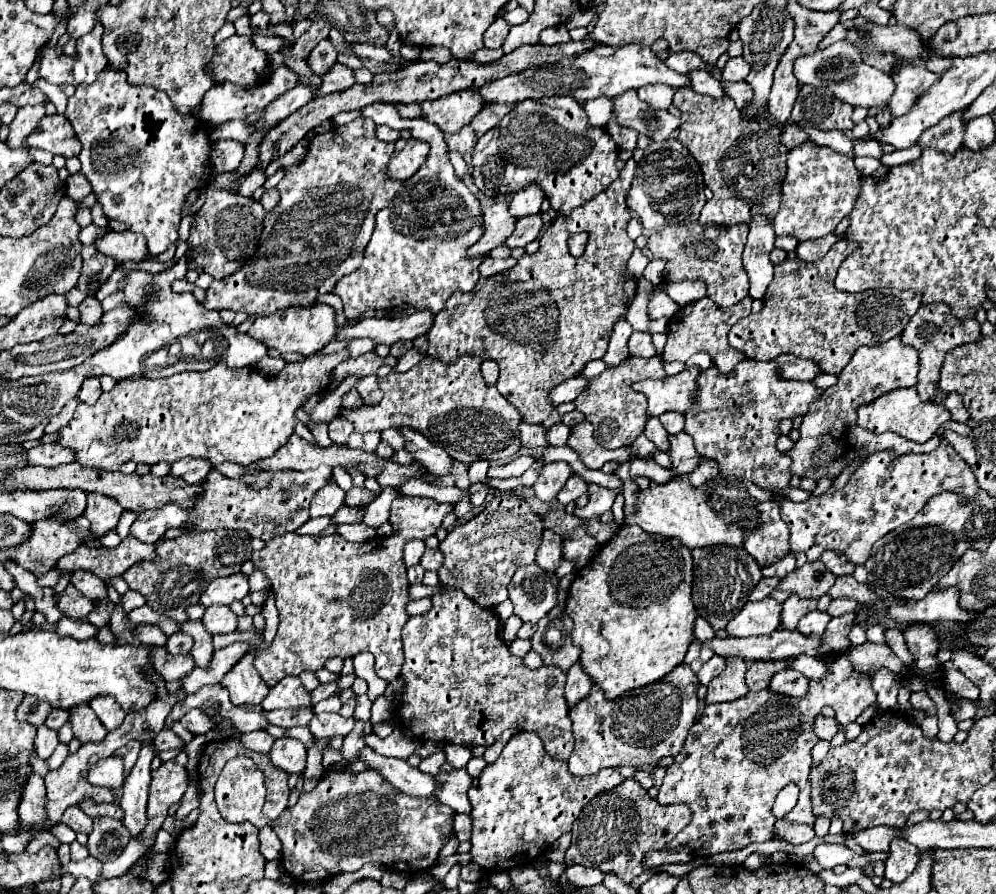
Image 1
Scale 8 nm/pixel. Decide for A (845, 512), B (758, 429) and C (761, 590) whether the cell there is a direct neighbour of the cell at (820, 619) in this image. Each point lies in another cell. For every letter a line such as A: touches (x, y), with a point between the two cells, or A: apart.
A: apart
B: apart
C: apart

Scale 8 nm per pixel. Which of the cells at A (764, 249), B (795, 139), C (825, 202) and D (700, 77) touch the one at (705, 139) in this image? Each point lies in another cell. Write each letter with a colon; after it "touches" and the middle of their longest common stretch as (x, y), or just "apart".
A: touches (760, 216)
B: touches (783, 143)
C: touches (781, 187)
D: touches (706, 94)

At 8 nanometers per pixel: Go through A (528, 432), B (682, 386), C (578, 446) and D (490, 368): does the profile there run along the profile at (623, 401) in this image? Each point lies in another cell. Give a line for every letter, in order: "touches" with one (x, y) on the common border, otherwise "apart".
A: apart
B: touches (644, 393)
C: touches (598, 441)
D: apart

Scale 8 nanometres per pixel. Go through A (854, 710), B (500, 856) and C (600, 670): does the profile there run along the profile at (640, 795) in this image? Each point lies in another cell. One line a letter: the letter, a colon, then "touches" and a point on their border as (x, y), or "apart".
A: touches (685, 826)
B: touches (591, 799)
C: apart

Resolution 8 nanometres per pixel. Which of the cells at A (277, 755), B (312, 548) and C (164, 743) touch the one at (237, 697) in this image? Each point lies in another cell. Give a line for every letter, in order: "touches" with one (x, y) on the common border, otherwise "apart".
A: apart
B: touches (257, 672)
C: apart

